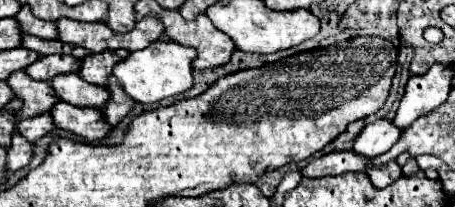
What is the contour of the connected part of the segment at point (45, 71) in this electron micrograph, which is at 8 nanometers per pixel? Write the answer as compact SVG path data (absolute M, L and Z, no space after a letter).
M44 55L24 71L32 79L50 81L54 75L60 75L60 73L76 73L78 61L72 55Z

